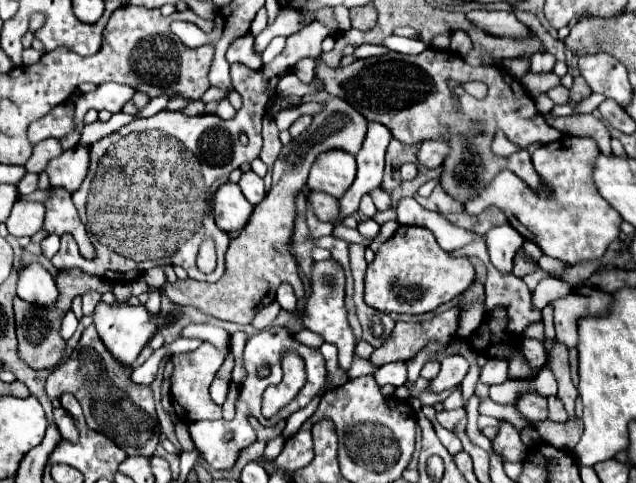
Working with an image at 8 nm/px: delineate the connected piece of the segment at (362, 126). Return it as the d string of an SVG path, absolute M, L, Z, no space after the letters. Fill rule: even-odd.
M329 97L325 109L313 115L309 133L301 135L299 139L291 141L289 145L281 149L279 159L273 165L271 191L253 209L243 231L229 243L229 249L225 253L223 277L217 283L195 281L195 279L181 281L185 295L167 295L167 297L179 305L197 307L215 319L233 321L241 325L251 323L253 317L257 315L259 303L273 301L277 287L285 281L293 287L295 295L301 299L305 293L303 293L303 283L299 277L299 263L289 249L293 231L295 231L295 217L297 217L295 199L307 183L309 169L315 157L321 151L329 151L329 149L343 149L343 151L351 151L351 155L357 155L357 151L363 145L367 125L369 121L357 109L353 109L347 101L339 97Z

